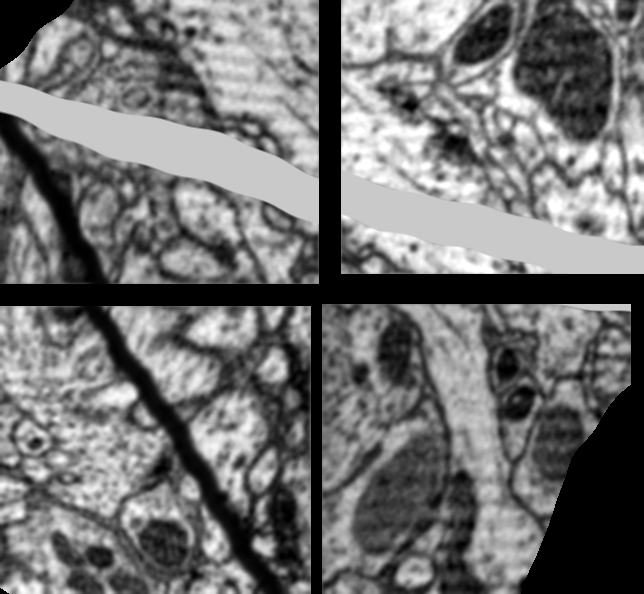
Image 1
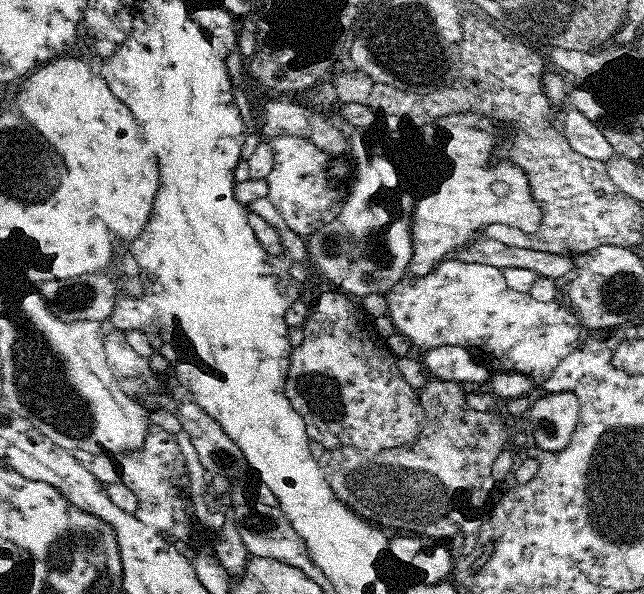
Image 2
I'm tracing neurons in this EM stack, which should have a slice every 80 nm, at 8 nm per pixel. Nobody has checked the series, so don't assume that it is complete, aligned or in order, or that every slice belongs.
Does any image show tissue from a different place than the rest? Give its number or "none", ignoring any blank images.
none

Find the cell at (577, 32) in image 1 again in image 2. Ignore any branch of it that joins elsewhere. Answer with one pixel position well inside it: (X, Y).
(54, 382)

